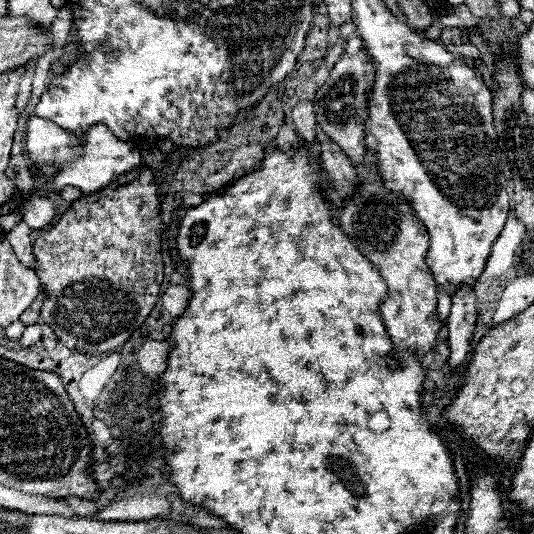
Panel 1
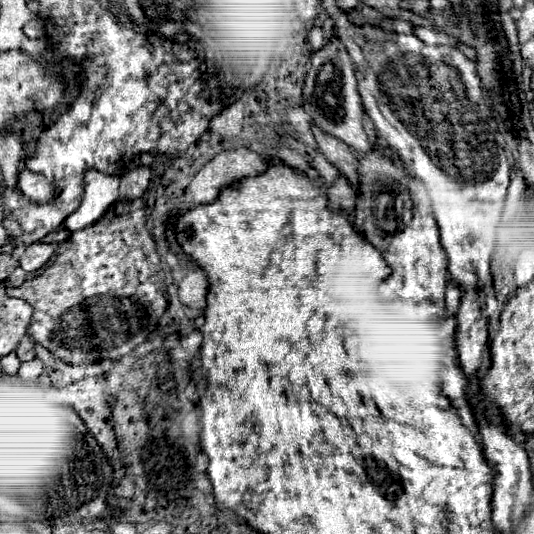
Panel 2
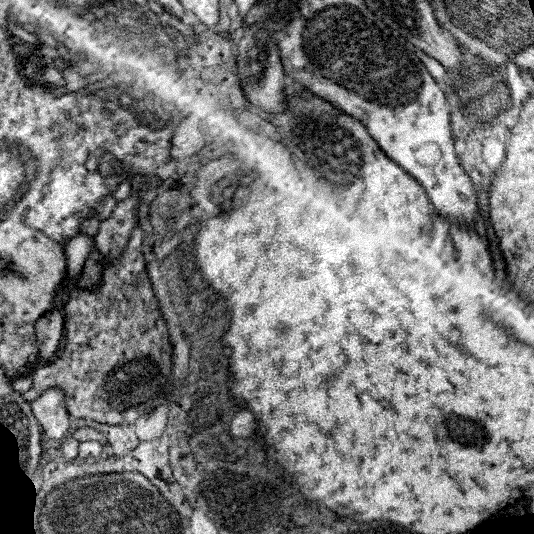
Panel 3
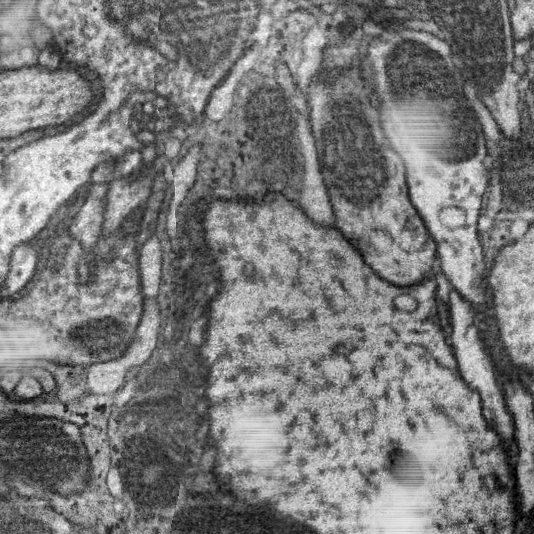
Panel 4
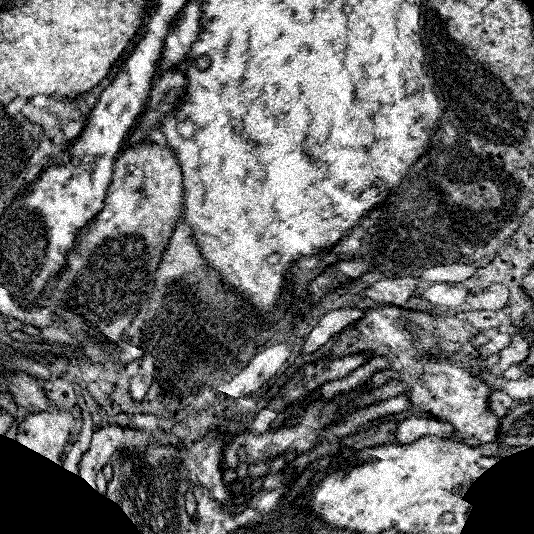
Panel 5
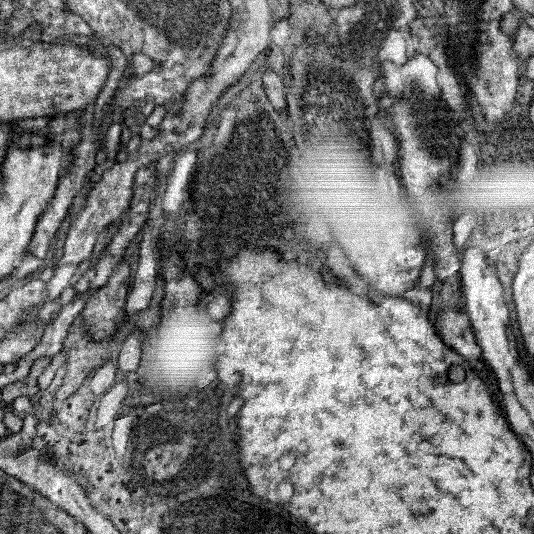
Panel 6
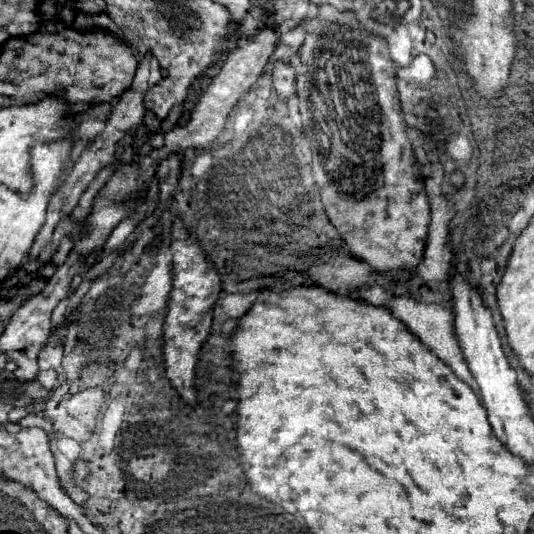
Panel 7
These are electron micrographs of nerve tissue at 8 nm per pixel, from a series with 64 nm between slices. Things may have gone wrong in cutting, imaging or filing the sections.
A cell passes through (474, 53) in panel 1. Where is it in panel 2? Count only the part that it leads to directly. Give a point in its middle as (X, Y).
(433, 38)

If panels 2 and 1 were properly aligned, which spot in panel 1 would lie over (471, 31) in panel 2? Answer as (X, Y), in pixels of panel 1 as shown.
(485, 43)

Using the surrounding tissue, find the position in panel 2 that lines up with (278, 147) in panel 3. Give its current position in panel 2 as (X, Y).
(343, 173)

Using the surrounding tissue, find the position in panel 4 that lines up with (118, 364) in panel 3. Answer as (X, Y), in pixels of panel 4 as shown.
(85, 315)

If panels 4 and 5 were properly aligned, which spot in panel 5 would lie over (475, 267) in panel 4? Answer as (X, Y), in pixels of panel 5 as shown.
(108, 100)

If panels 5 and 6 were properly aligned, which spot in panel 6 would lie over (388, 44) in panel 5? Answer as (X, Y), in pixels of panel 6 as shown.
(330, 496)

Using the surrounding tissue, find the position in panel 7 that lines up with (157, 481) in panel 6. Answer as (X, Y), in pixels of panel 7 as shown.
(147, 484)

